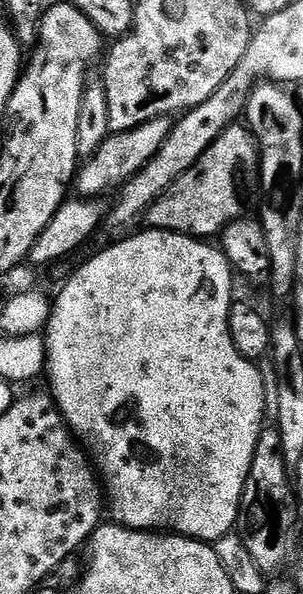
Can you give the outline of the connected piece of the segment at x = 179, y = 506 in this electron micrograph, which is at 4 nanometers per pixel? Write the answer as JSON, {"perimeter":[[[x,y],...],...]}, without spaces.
{"perimeter":[[[147,229],[142,232],[137,234],[136,237],[127,237],[124,241],[119,241],[116,245],[109,246],[104,253],[99,253],[92,261],[85,262],[68,279],[67,286],[60,291],[59,297],[57,293],[51,306],[51,318],[48,319],[45,326],[45,378],[47,377],[48,383],[51,384],[49,386],[49,392],[54,397],[59,412],[67,420],[67,428],[71,430],[72,434],[78,435],[81,438],[82,444],[85,446],[86,452],[89,454],[98,476],[101,478],[101,485],[105,490],[105,501],[109,506],[110,516],[112,513],[115,516],[112,518],[118,524],[128,529],[170,531],[172,534],[180,537],[189,537],[193,541],[214,543],[219,541],[223,536],[230,534],[236,528],[239,519],[239,504],[241,503],[243,488],[245,487],[245,479],[249,475],[249,467],[253,463],[253,451],[257,447],[259,433],[265,427],[265,421],[263,421],[263,417],[267,413],[265,407],[265,387],[261,383],[258,364],[245,360],[237,351],[237,347],[233,347],[233,339],[229,335],[229,311],[233,304],[233,296],[231,297],[231,277],[233,278],[233,270],[226,253],[223,252],[222,248],[215,246],[214,249],[211,246],[214,244],[208,243],[206,240],[197,237],[187,237],[183,233],[166,233],[160,229]]]}

